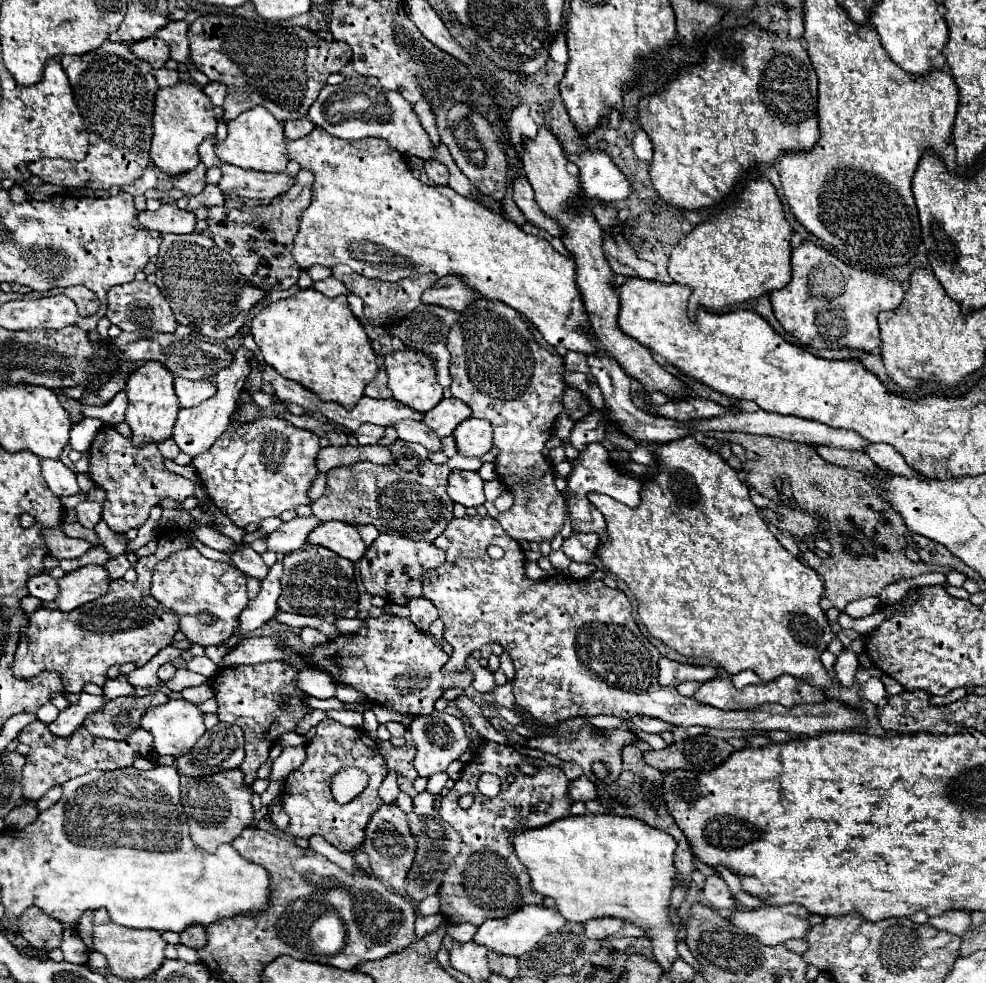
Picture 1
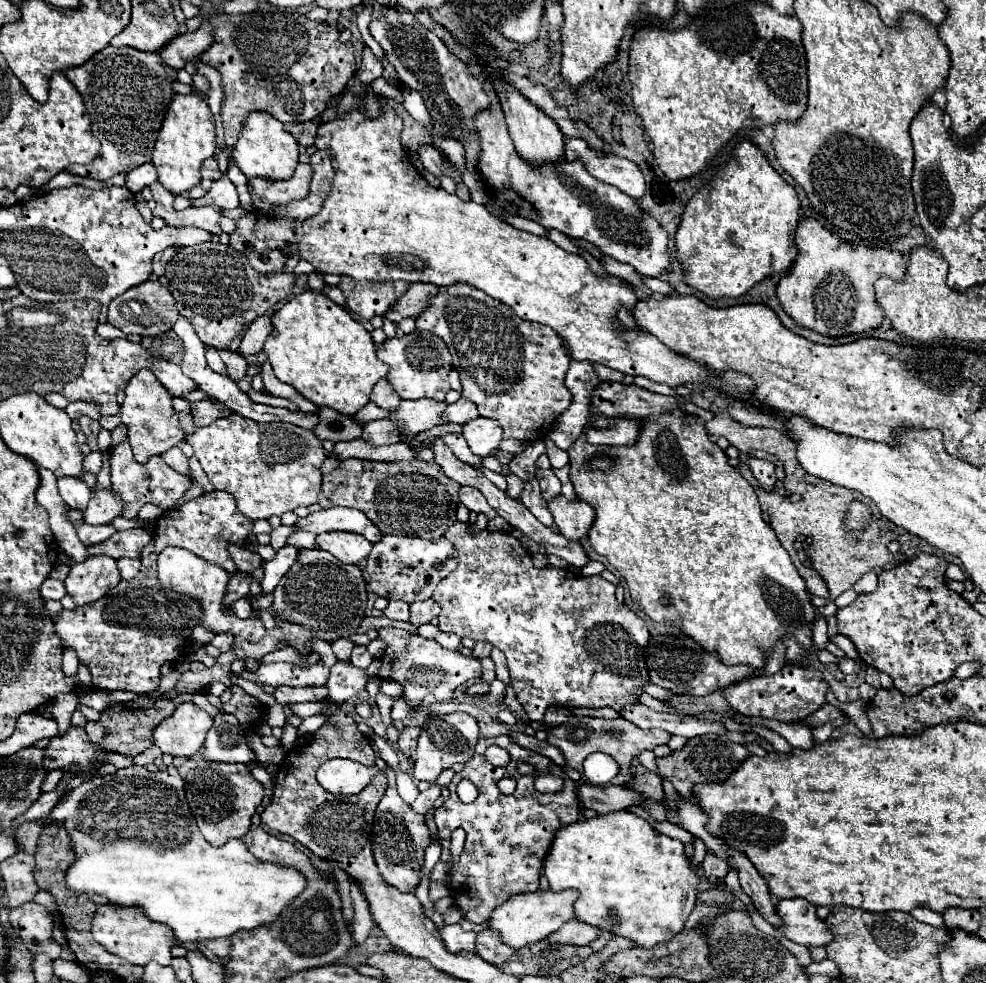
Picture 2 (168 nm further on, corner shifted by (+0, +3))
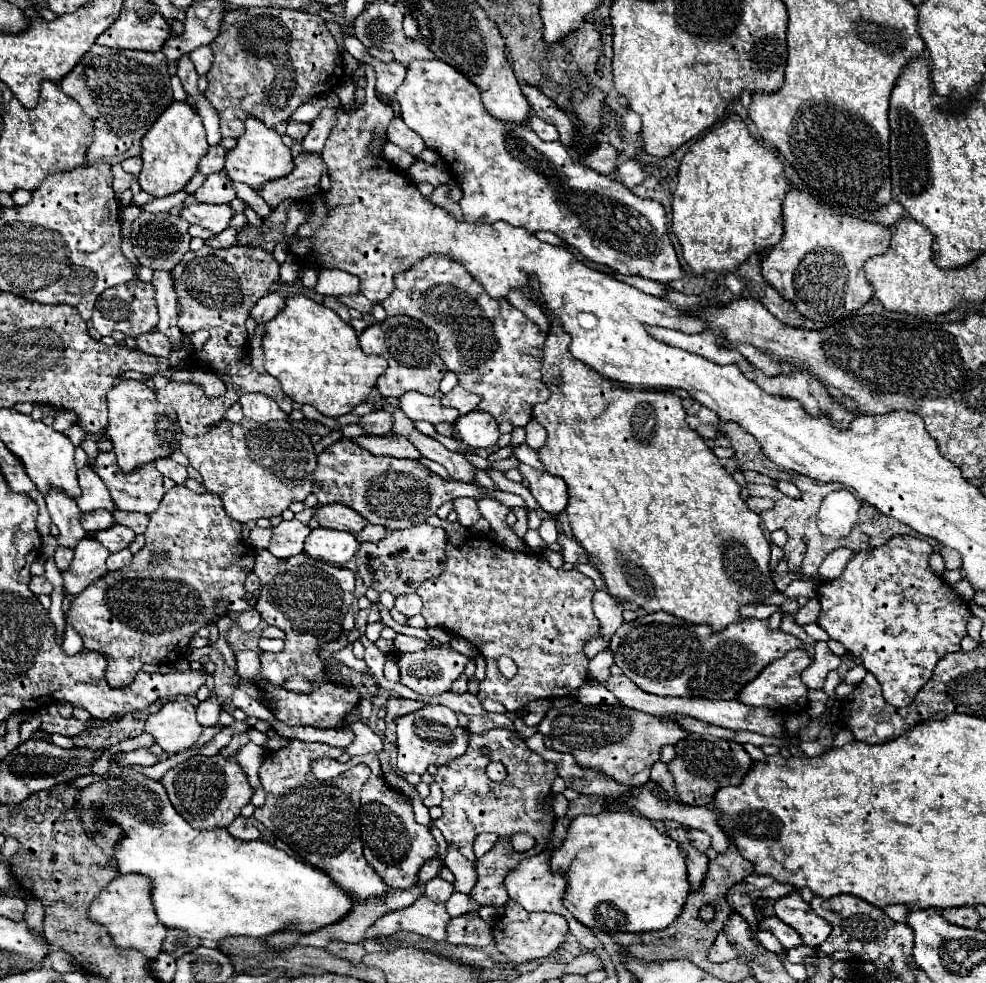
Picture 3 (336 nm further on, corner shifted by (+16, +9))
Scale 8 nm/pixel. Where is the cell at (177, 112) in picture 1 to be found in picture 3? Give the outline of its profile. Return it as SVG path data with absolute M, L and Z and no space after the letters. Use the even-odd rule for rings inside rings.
M174 101L142 139L144 167L138 175L140 189L152 197L166 197L182 191L198 171L198 161L208 153L208 149L210 145L206 143L206 131L202 127L200 115L196 115L186 101Z

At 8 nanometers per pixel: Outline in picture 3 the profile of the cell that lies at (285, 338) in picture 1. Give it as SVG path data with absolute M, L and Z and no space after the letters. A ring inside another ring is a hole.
M294 295L294 297L288 297L288 299L286 299L284 311L280 311L272 321L266 323L266 333L264 333L262 343L264 343L264 367L266 367L266 371L268 371L272 377L276 377L276 379L282 383L284 393L286 393L292 401L296 401L296 403L302 403L302 405L304 405L304 403L314 405L322 415L328 415L328 417L340 417L340 415L346 415L346 413L350 413L356 405L368 401L370 391L376 387L376 379L386 371L386 359L384 359L382 355L366 355L366 353L360 349L358 337L356 337L354 329L352 329L348 323L344 323L332 309L328 309L328 307L324 307L324 305L316 303L316 301L312 301L310 297L304 297L304 295Z

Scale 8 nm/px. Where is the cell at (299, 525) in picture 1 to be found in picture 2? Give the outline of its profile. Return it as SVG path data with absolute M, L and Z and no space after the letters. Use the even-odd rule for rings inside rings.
M332 507L318 513L310 513L300 517L294 525L296 531L310 531L310 533L324 533L324 531L352 531L364 535L370 543L380 541L380 529L358 509L348 507Z

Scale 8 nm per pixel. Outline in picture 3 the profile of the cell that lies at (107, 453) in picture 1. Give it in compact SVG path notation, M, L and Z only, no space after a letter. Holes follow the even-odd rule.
M102 453L96 457L94 469L106 483L112 501L120 511L138 511L138 513L154 513L164 497L162 475L156 467L144 465L132 473L120 471L116 463L116 455Z

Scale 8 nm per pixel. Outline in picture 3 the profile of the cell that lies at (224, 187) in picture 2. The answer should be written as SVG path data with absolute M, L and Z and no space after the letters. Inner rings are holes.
M214 173L206 177L206 183L194 193L194 197L200 203L222 205L222 203L230 203L236 197L236 191L224 173Z

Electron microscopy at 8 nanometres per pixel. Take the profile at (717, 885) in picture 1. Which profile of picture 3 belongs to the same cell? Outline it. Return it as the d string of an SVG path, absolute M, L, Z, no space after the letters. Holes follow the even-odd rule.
M690 829L686 837L690 839L690 843L692 843L692 845L696 845L696 847L698 847L698 851L706 851L706 849L710 847L710 835L708 835L708 833L704 833L704 831Z

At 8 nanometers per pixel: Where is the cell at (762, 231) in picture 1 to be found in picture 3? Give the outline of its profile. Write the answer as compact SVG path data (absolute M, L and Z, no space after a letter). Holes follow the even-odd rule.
M730 115L722 125L692 143L680 163L678 183L672 193L672 231L694 275L702 275L704 271L732 271L732 267L744 263L752 251L764 253L768 247L776 245L782 239L782 199L788 189L790 185L782 161L774 151L750 137L740 115Z

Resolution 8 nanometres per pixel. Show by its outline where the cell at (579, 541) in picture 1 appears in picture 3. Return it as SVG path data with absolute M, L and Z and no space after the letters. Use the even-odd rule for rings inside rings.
M520 463L518 469L522 471L524 479L530 483L530 491L540 503L540 507L550 515L560 515L568 503L568 489L564 479L524 463Z

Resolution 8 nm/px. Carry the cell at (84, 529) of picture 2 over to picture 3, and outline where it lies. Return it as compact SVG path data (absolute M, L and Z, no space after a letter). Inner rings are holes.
M92 511L92 513L84 513L82 515L82 525L86 527L88 533L96 533L96 531L104 531L108 527L112 527L116 521L112 517L110 511Z

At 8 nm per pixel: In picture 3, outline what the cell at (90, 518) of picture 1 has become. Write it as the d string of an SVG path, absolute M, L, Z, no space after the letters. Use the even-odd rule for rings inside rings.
M92 467L80 469L78 481L80 481L82 495L80 495L80 499L76 499L76 503L78 503L82 513L90 513L90 511L96 511L96 509L114 511L114 503L110 499L110 493L108 493L104 481L94 473Z

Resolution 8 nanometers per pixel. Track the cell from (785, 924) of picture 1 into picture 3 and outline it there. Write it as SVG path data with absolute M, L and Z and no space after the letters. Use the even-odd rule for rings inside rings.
M798 891L778 899L774 903L774 911L776 911L776 917L784 923L788 923L792 929L796 929L800 933L800 937L804 939L804 945L810 945L810 947L820 947L832 927L826 919L818 917L812 907L800 897Z

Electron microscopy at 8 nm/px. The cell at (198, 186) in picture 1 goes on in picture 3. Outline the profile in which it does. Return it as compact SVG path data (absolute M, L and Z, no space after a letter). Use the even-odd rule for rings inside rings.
M220 143L214 145L214 147L210 147L210 151L204 155L204 159L200 159L198 171L200 171L202 175L212 175L212 173L222 171L222 167L224 167L224 157L226 157L226 155L228 155L228 149L222 147Z

